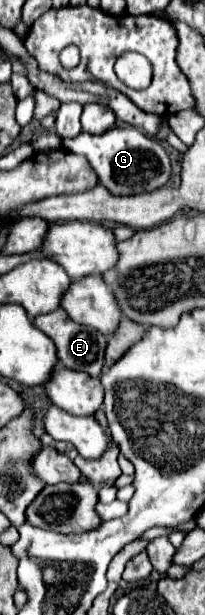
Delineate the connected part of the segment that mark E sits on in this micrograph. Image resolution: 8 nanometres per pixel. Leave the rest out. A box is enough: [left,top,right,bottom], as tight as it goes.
[34,310,106,376]

